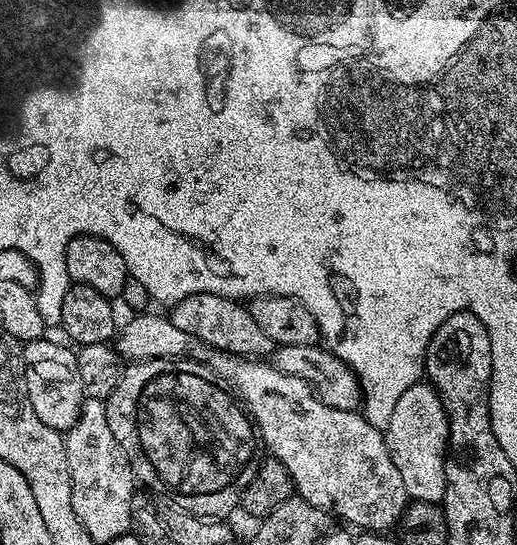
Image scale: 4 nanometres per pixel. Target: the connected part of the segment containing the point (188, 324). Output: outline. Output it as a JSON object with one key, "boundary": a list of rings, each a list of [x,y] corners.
{"boundary":[[[192,293],[171,306],[170,316],[174,327],[186,331],[193,342],[200,343],[200,340],[204,340],[205,346],[220,349],[223,353],[235,353],[249,359],[264,359],[273,352],[273,342],[258,327],[249,306],[231,297],[213,293]]]}

